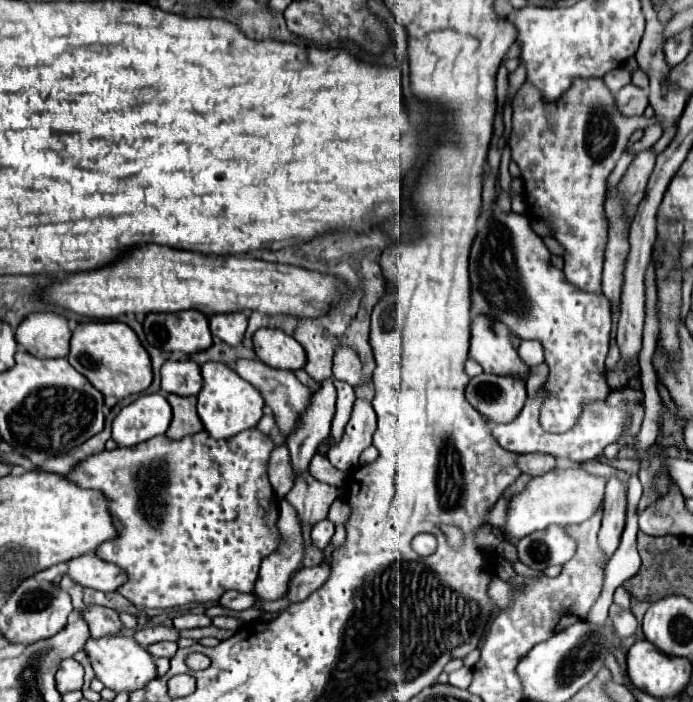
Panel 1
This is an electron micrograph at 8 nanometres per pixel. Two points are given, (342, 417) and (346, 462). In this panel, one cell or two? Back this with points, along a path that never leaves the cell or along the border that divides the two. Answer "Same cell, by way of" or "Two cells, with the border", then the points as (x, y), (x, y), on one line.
Two cells, with the border (329, 450), (342, 440), (346, 425), (351, 419), (351, 410), (353, 410), (357, 399)

